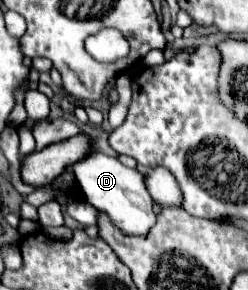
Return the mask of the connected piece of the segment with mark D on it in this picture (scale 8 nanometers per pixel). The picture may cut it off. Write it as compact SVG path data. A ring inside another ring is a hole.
M92 151L84 159L76 161L74 173L76 173L76 181L82 189L84 199L90 205L94 205L98 211L108 213L112 223L118 225L124 233L144 235L156 223L156 215L152 211L154 201L152 201L150 193L146 191L146 185L142 181L142 175L138 173L138 169L128 169L118 159L108 157L100 151Z

